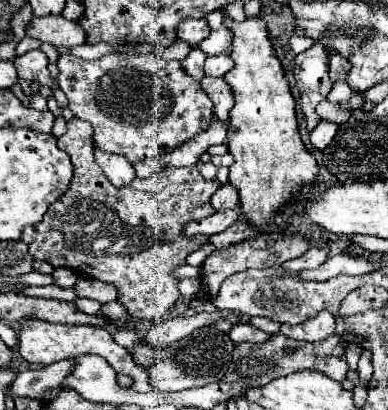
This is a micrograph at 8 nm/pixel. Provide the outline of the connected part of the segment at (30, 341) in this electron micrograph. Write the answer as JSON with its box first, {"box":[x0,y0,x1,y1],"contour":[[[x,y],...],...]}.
{"box":[18,319,152,392],"contour":[[[26,319],[22,321],[22,329],[18,333],[18,353],[22,355],[24,361],[34,363],[34,365],[50,365],[60,359],[72,359],[78,355],[100,355],[108,361],[108,365],[116,373],[124,373],[134,379],[133,389],[135,391],[149,392],[152,390],[147,382],[148,373],[140,365],[134,363],[132,353],[120,347],[106,329],[98,329],[90,325],[56,325],[56,323],[46,323],[38,319]]]}

